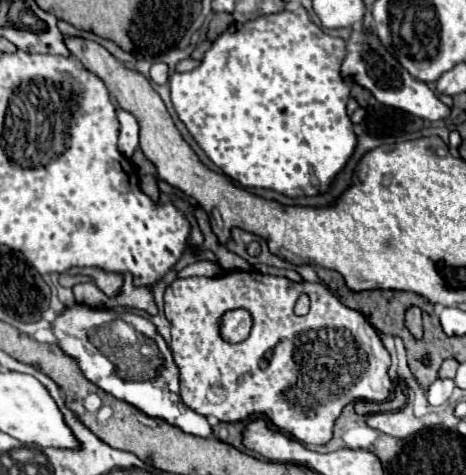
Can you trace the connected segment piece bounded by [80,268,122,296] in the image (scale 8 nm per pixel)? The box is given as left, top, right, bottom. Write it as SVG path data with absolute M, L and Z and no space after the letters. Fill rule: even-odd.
M80 270L82 276L90 276L94 280L94 284L98 286L98 290L102 290L106 296L116 296L120 286L122 286L122 276L120 274L110 274L110 272L102 272L102 270Z

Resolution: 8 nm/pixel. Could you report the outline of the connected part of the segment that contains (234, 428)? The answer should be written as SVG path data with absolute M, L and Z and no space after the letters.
M218 422L214 426L214 436L226 444L232 444L234 448L242 450L242 452L248 452L248 454L254 454L252 450L246 450L242 446L242 424L240 422Z

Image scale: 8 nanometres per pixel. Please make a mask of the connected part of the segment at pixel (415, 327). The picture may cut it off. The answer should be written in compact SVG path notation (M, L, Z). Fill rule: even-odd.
M412 306L412 308L406 310L406 328L408 328L414 336L422 332L422 314L420 314L420 310L418 310L416 306Z

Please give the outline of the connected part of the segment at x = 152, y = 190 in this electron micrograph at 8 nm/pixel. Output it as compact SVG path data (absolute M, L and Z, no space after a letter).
M142 176L142 180L140 180L140 188L142 188L142 192L148 194L150 198L158 200L160 190L158 190L158 184L156 184L156 178L154 178L154 176Z

